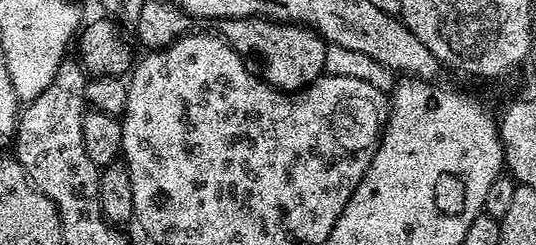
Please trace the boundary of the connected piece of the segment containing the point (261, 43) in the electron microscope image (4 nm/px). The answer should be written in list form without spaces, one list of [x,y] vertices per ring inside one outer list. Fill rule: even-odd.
[[[245,17],[221,22],[221,36],[256,70],[262,80],[282,90],[297,93],[326,73],[324,55],[326,42],[315,29],[301,23],[267,21],[264,17]]]

